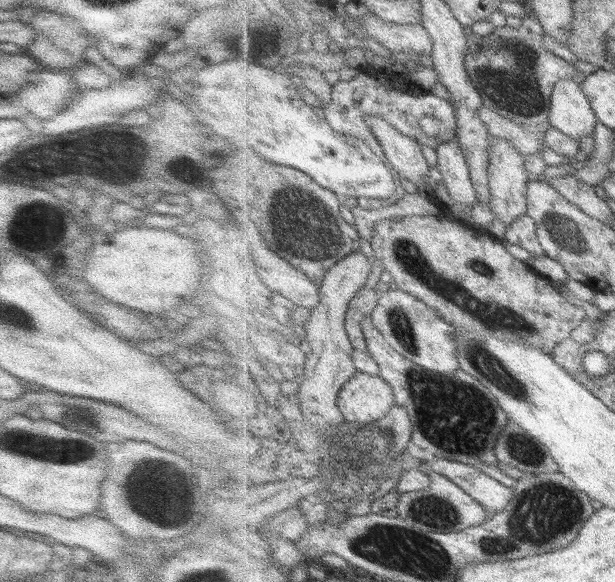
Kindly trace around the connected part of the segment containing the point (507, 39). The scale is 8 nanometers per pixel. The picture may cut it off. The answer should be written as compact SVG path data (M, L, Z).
M528 16L521 19L521 25L518 27L495 28L485 36L471 33L467 38L465 52L469 76L480 92L484 105L504 118L532 128L543 122L549 123L552 94L556 84L562 80L570 80L580 73L570 61L560 58L545 47L543 33L542 23L536 17Z

